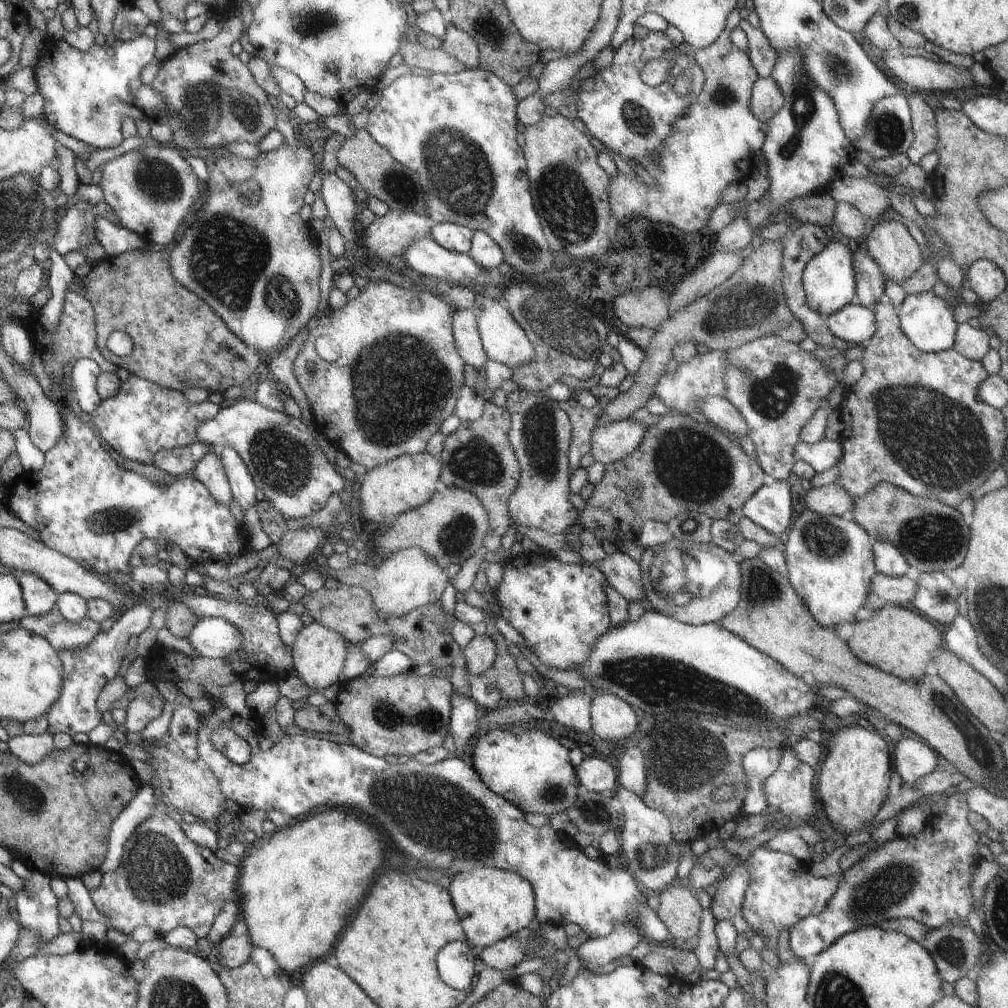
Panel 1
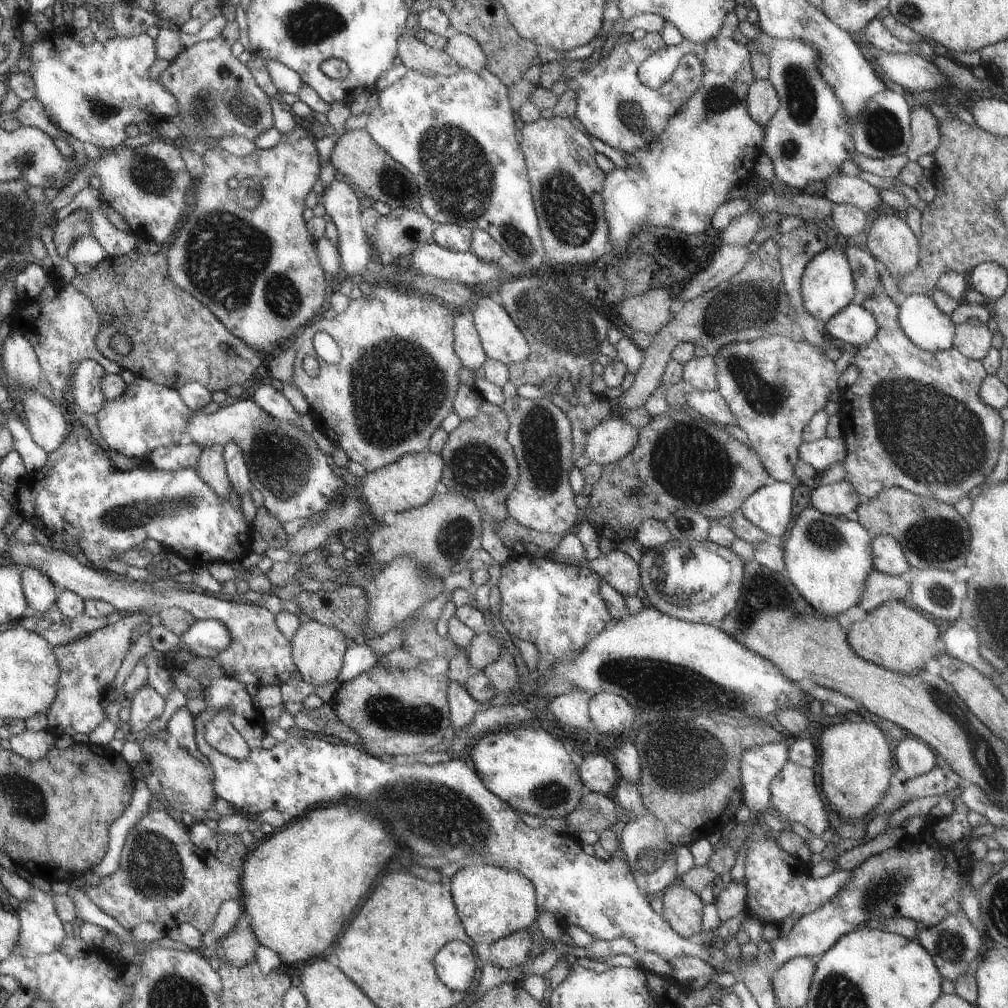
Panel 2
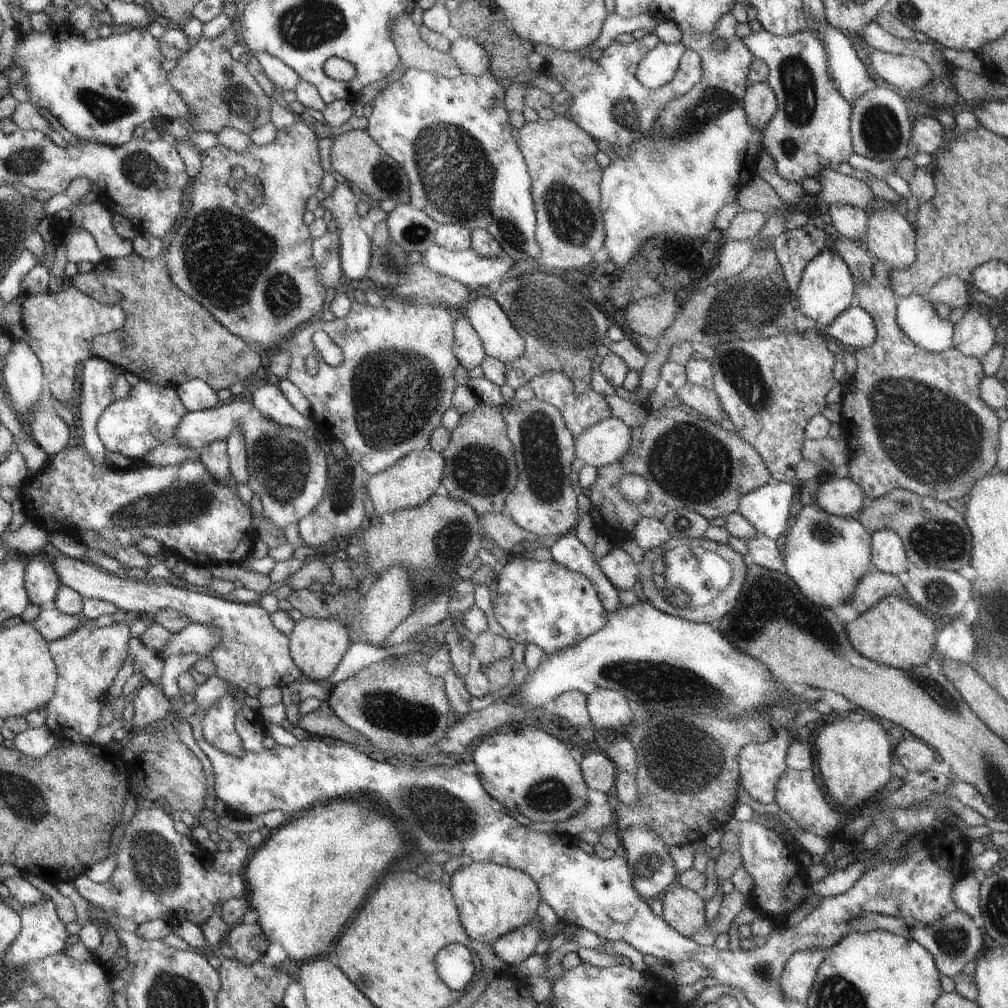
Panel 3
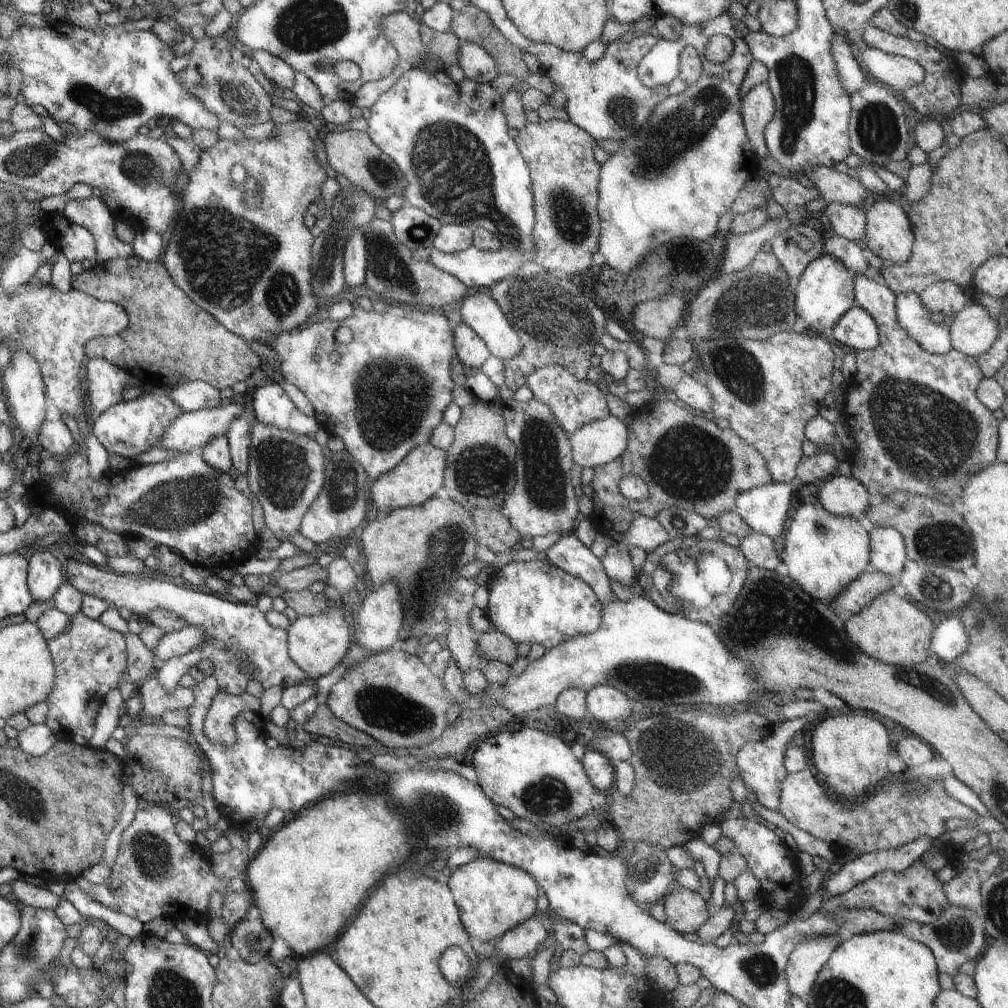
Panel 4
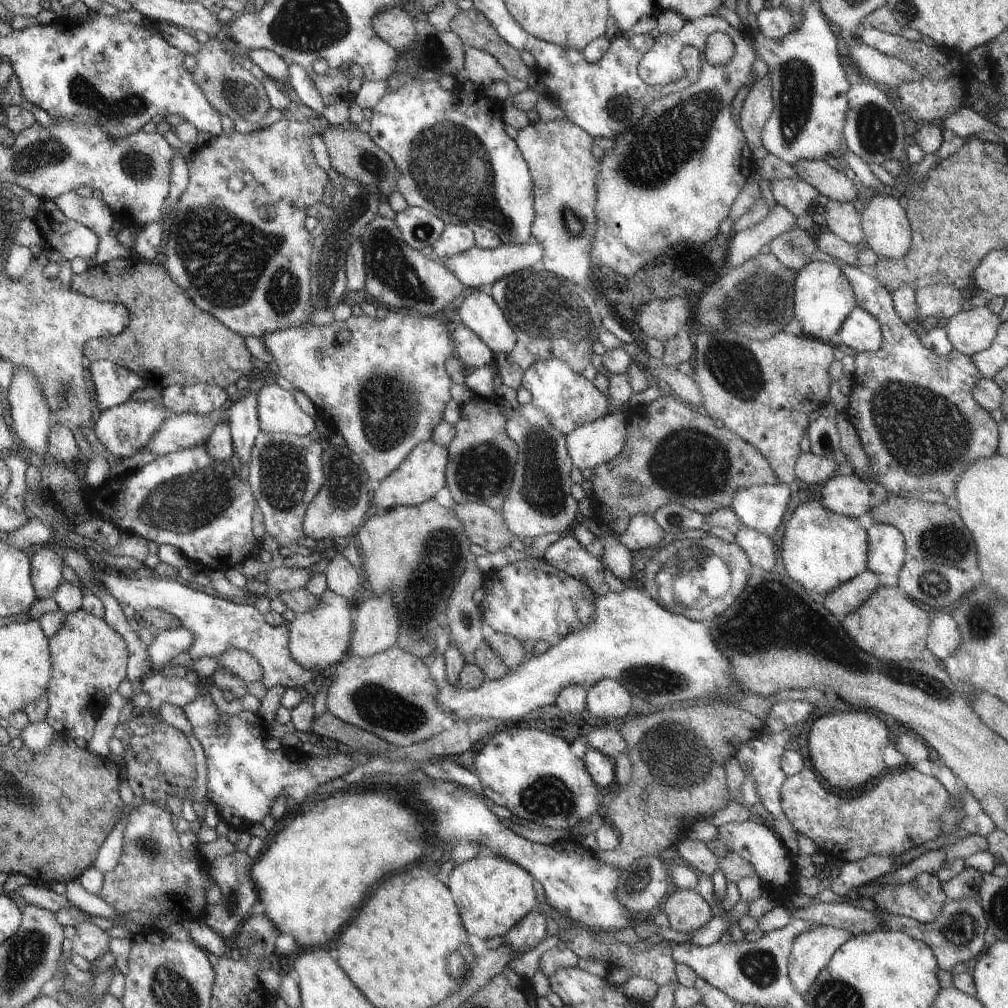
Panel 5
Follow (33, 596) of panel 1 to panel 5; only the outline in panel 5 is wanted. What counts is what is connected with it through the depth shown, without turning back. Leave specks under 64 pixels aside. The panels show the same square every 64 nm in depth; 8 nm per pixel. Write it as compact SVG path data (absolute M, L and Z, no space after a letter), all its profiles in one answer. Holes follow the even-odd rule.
M41 546L39 550L35 550L29 558L31 562L31 584L35 590L35 598L51 598L57 590L57 586L63 582L63 574L61 574L61 564L63 558L59 554L55 554L51 548Z

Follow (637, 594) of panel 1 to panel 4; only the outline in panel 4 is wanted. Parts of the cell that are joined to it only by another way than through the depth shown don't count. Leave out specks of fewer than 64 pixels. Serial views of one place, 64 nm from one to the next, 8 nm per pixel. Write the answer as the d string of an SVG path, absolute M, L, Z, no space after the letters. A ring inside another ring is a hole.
M617 542L617 544L611 544L607 548L607 552L603 554L603 558L599 558L599 560L601 560L603 572L609 576L609 580L615 580L615 582L631 588L631 582L637 580L637 570L629 560L629 552L631 550L627 550L621 542Z

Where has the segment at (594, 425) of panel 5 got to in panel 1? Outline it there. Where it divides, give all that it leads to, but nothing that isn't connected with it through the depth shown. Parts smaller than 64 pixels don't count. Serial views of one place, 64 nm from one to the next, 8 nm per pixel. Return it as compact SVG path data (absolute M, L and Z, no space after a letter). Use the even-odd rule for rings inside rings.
M631 418L619 420L607 426L597 426L591 432L591 450L595 462L613 464L627 454L635 452L637 446L643 442L647 432L647 426L641 422L635 422Z

